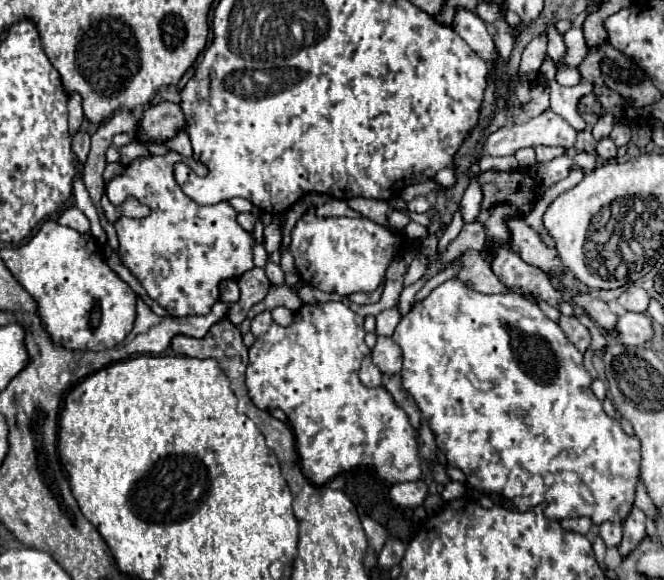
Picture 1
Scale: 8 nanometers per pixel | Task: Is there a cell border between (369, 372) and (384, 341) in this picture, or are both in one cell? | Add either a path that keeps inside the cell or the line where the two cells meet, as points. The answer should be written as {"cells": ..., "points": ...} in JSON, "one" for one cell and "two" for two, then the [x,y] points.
{"cells":"two","points":[[371,354],[373,357],[373,362],[378,366],[378,369],[381,370],[382,373],[384,373],[385,376]]}

